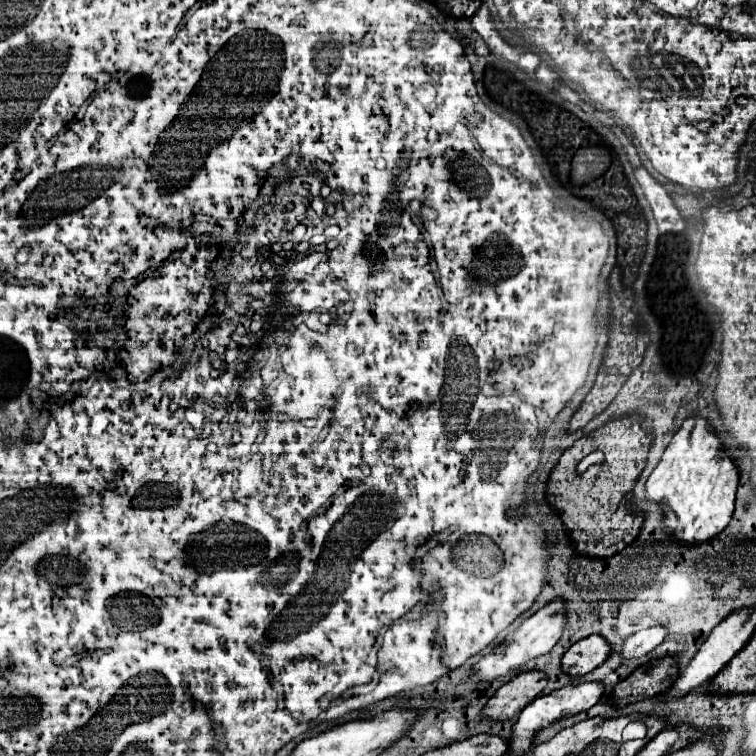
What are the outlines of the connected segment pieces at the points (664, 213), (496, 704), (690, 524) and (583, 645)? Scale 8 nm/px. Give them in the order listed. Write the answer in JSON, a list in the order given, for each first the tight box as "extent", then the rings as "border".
[{"extent":[635,167,685,233],"border":[[[645,167],[635,169],[635,177],[641,183],[647,201],[651,203],[653,209],[653,219],[655,219],[655,231],[657,233],[681,233],[685,229],[685,221],[679,213],[679,209],[675,207],[673,199],[669,197],[669,193],[665,191],[665,187],[661,183],[657,183],[649,171]]]},{"extent":[483,671,547,721],"border":[[[523,671],[515,675],[509,683],[505,683],[497,691],[497,695],[493,695],[487,701],[483,715],[487,715],[493,721],[511,719],[513,715],[521,713],[535,697],[539,697],[545,685],[547,677],[541,671]]]},{"extent":[645,417,739,543],"border":[[[689,417],[671,439],[663,453],[661,463],[651,473],[645,491],[653,501],[665,501],[667,505],[667,527],[683,543],[703,543],[719,535],[735,505],[735,493],[739,485],[739,467],[727,455],[713,427],[703,417]]]},{"extent":[563,635,609,677],"border":[[[591,635],[585,637],[581,641],[577,641],[569,653],[565,653],[563,657],[563,671],[571,677],[577,675],[585,675],[589,671],[593,671],[595,667],[603,665],[609,657],[609,643],[605,643],[605,639],[601,635]]]}]

